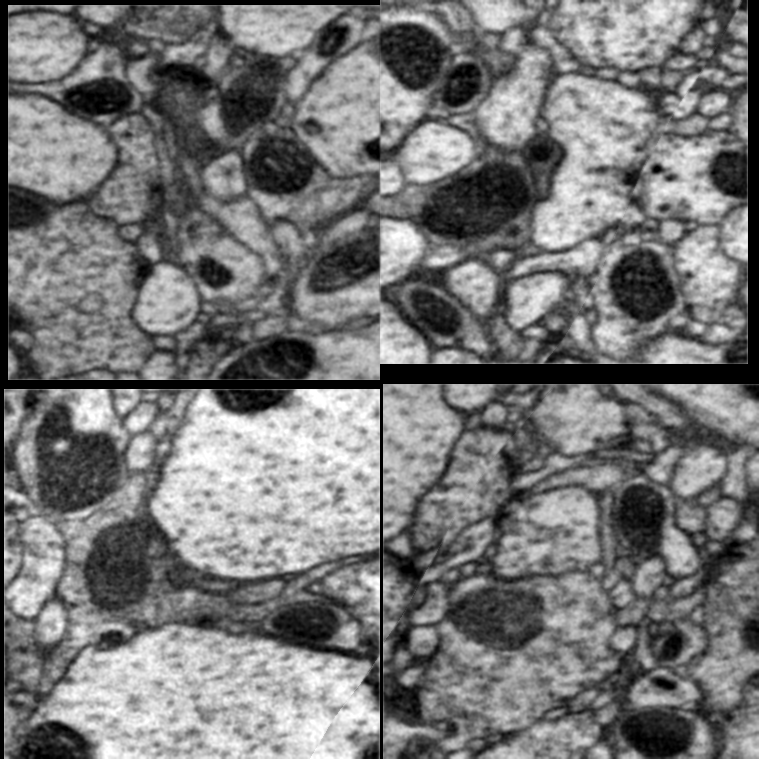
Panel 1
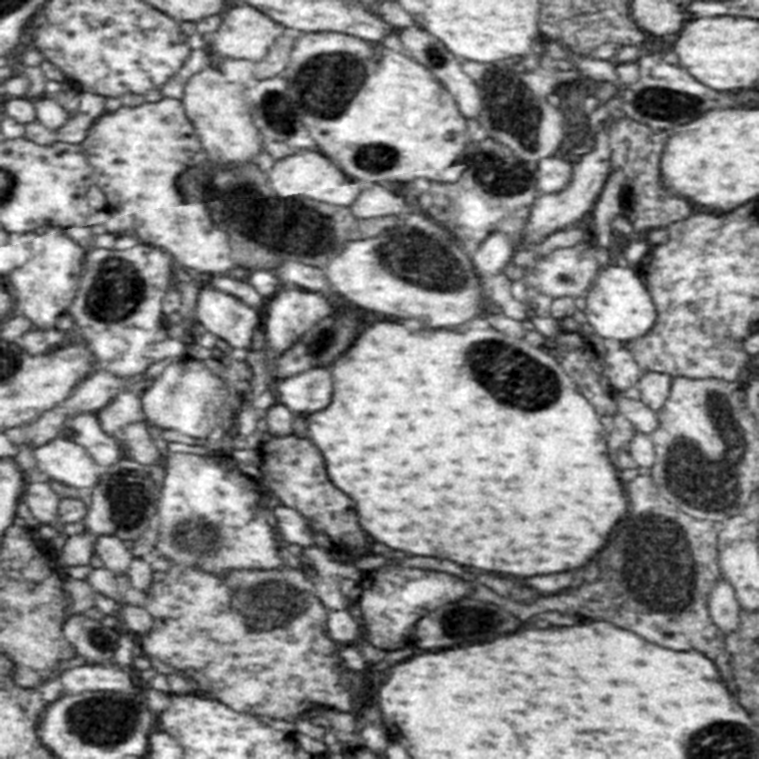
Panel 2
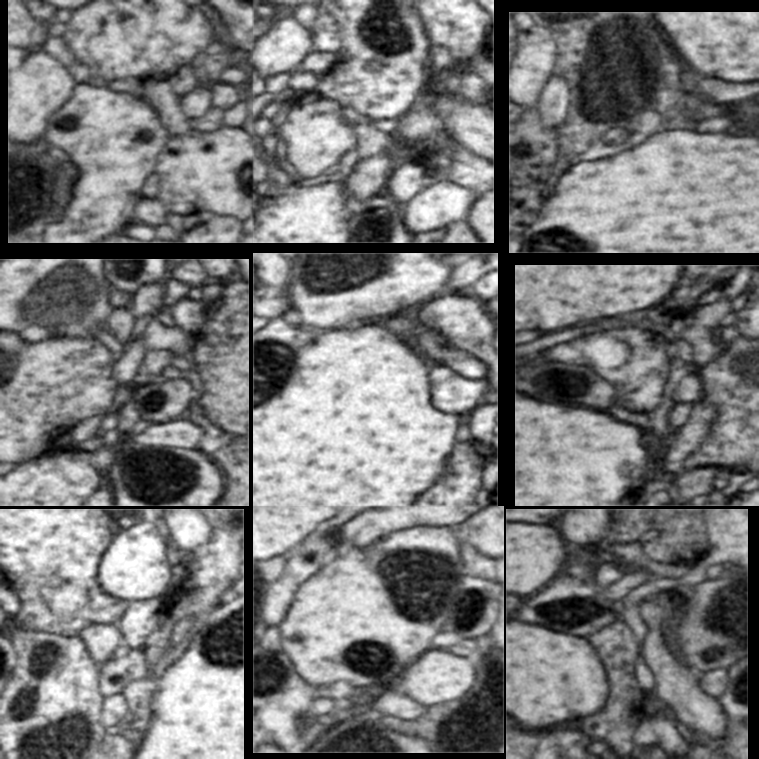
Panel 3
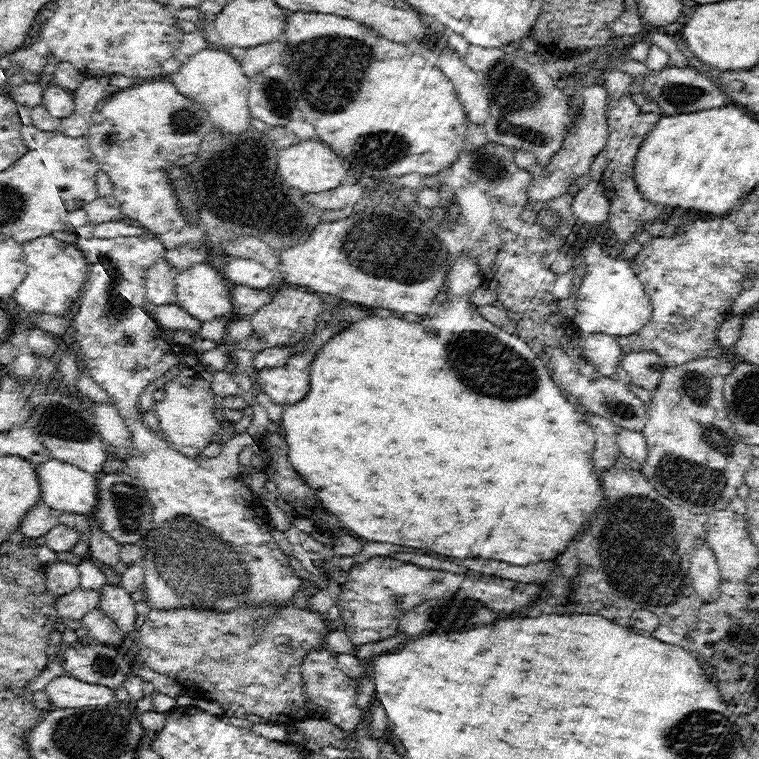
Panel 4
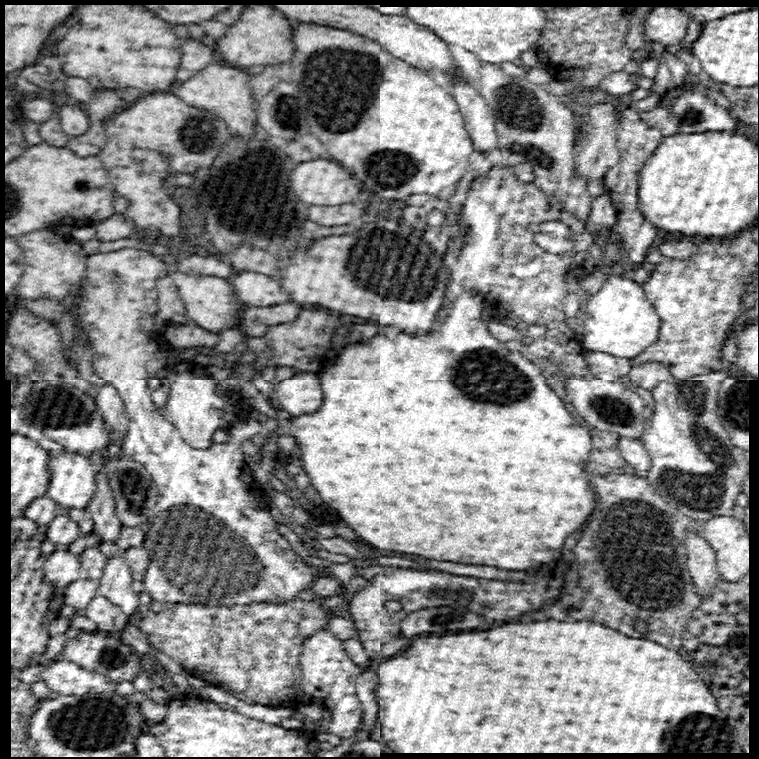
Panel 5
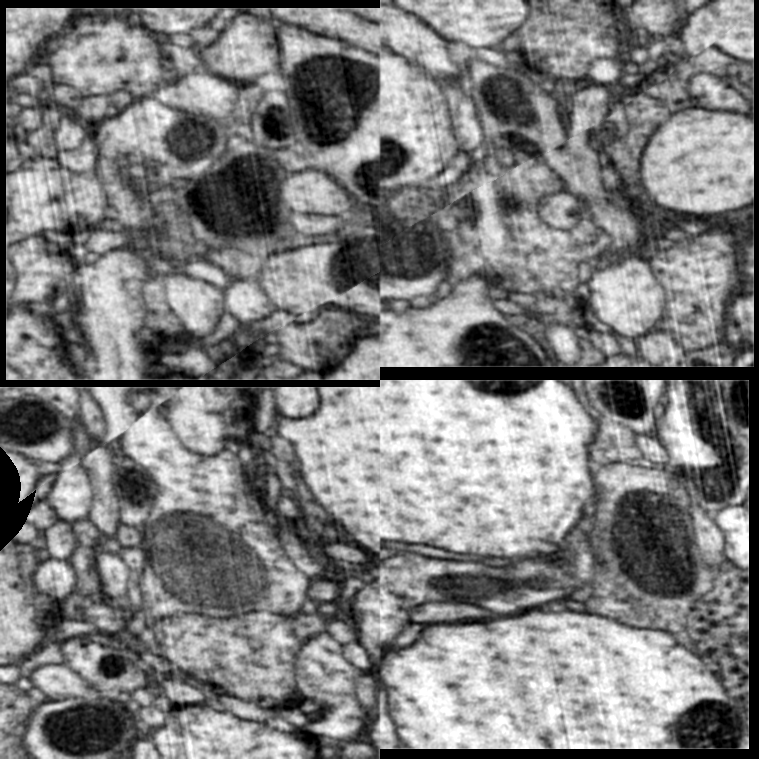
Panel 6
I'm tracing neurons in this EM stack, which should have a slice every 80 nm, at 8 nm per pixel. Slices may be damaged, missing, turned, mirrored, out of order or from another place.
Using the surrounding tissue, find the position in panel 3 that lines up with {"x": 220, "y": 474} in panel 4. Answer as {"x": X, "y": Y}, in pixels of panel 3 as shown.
{"x": 279, "y": 198}

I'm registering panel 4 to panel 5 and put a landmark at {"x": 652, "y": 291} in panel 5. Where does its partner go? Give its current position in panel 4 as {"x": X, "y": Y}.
{"x": 646, "y": 273}

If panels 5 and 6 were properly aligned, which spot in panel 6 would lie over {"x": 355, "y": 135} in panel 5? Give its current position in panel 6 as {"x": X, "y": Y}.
{"x": 346, "y": 144}

